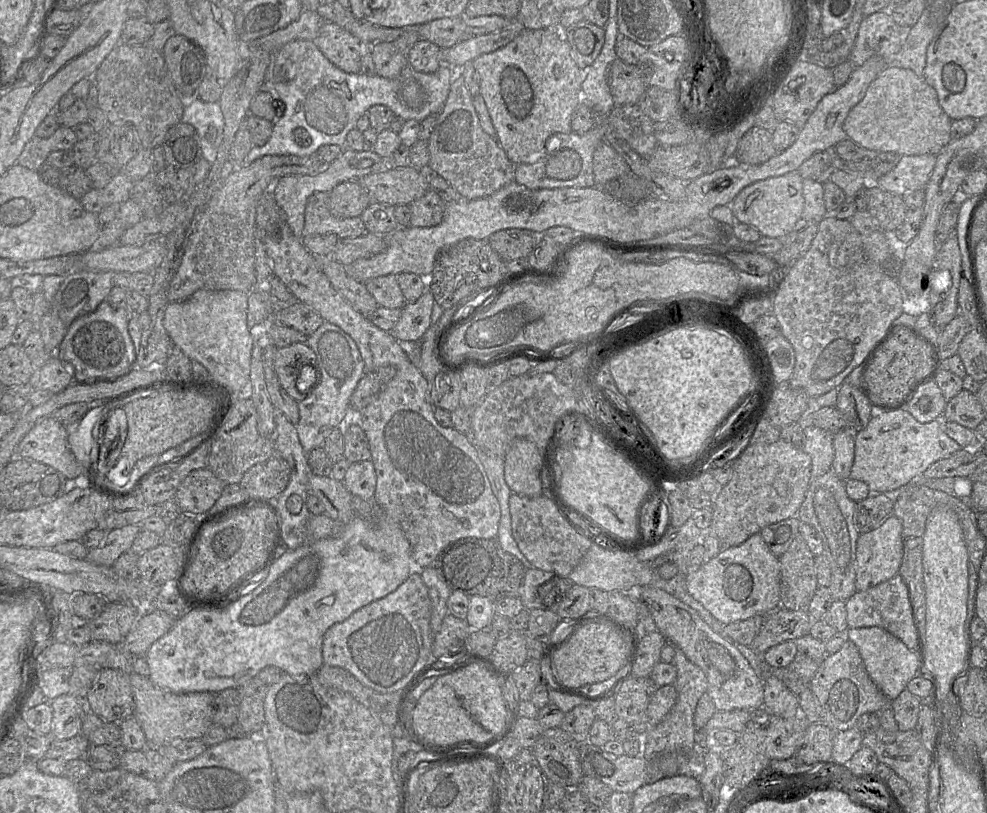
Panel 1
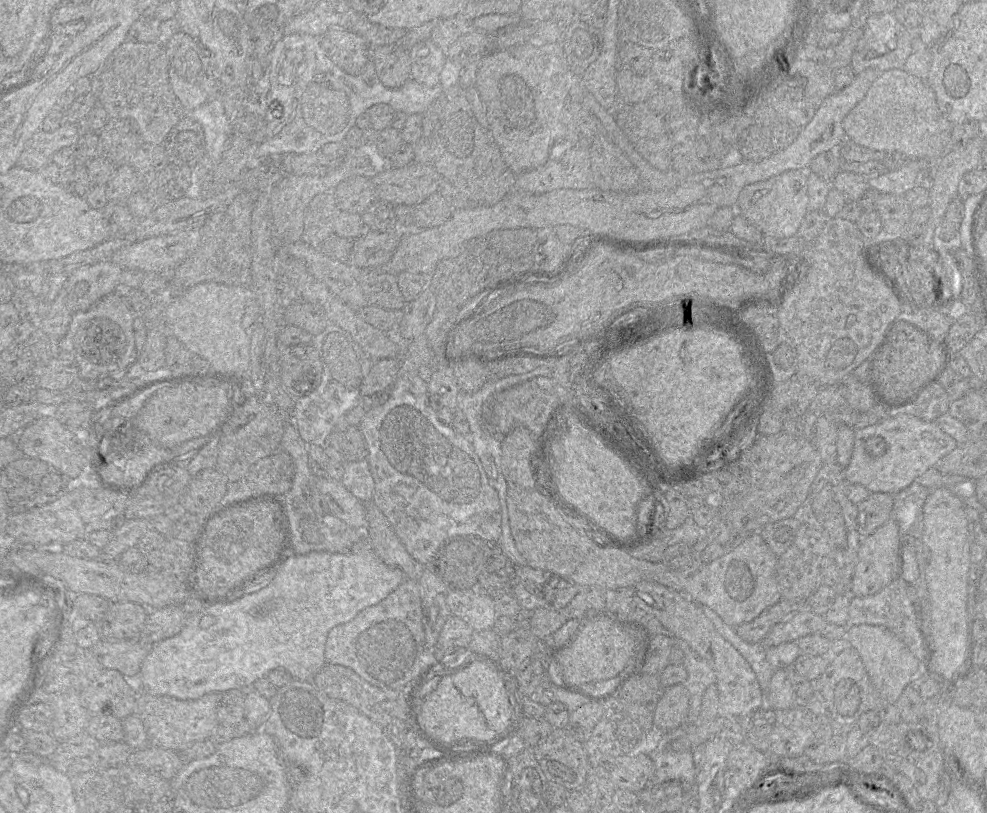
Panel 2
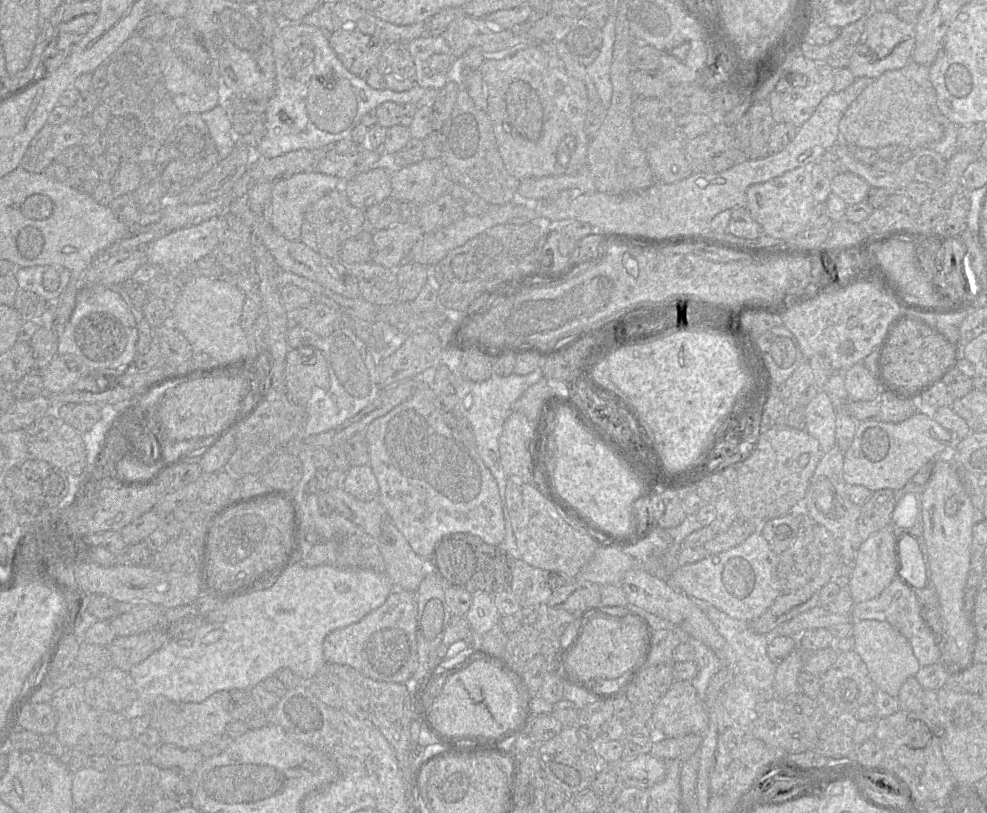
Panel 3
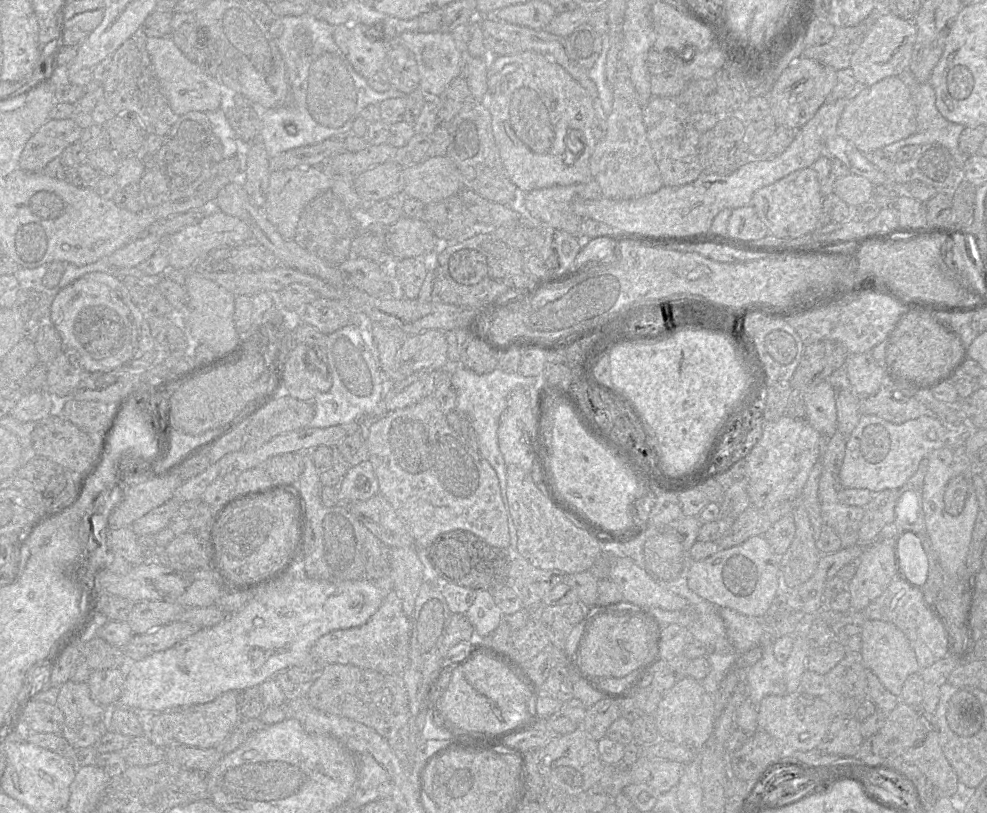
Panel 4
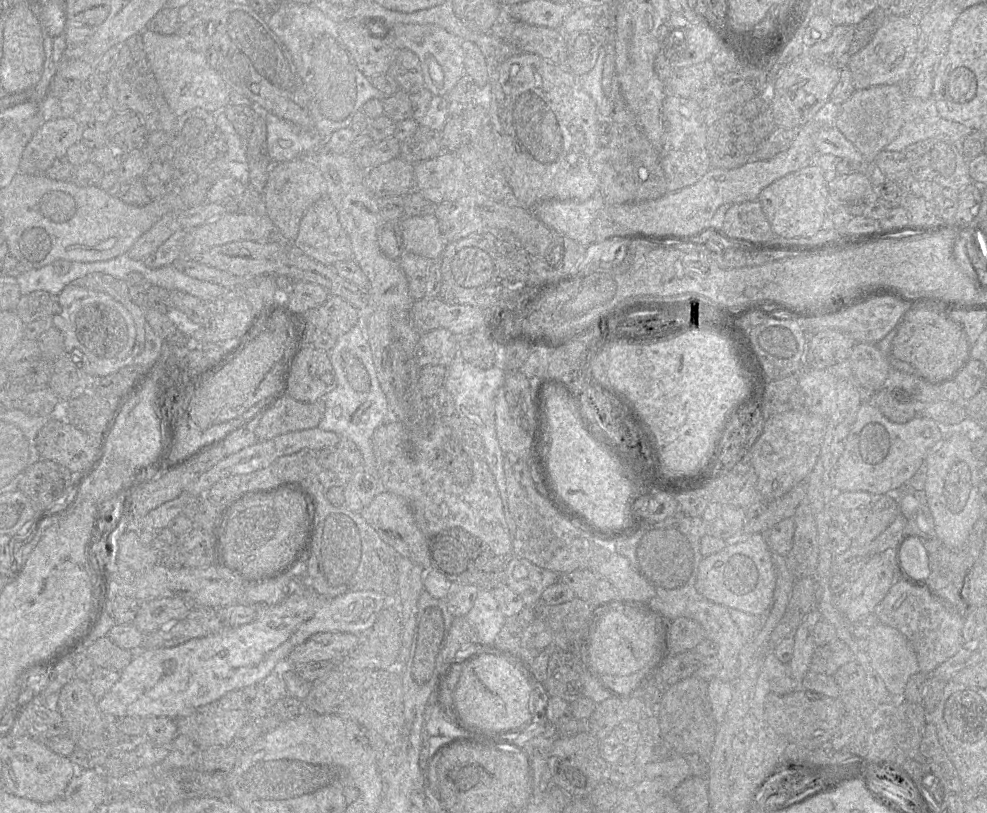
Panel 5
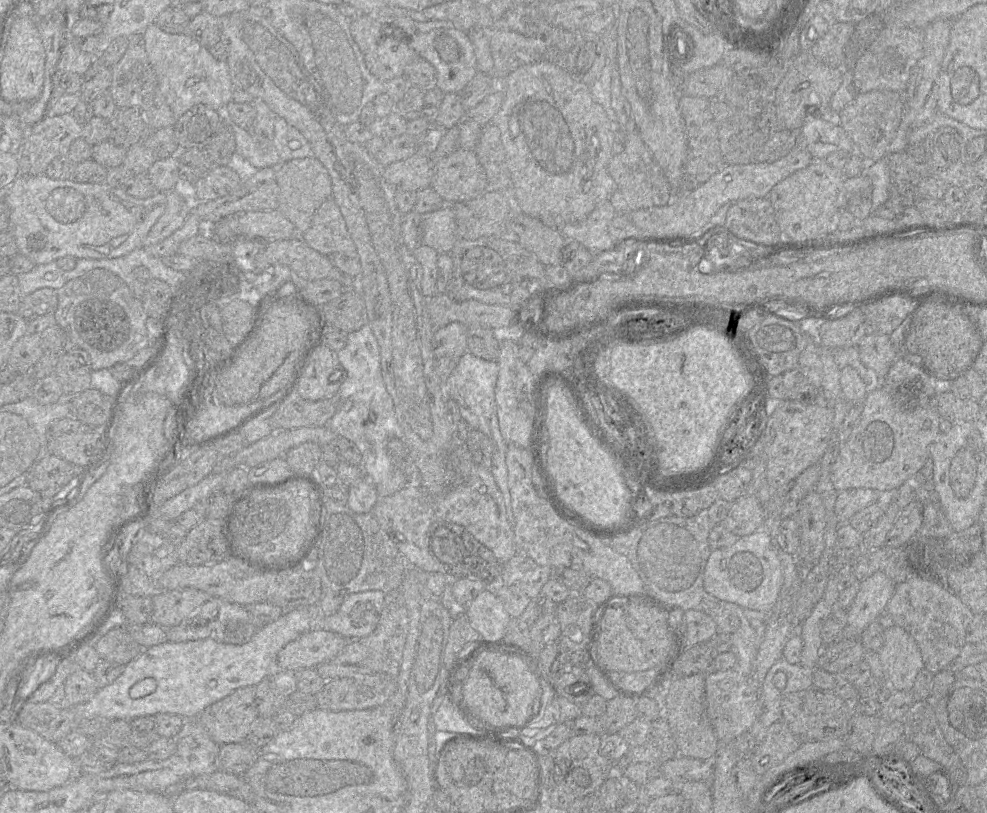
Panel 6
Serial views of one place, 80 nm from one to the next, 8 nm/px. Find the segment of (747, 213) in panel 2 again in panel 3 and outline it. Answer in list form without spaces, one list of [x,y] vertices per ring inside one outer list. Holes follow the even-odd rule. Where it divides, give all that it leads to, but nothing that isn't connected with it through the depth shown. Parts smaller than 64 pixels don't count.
[[[811,166],[799,167],[764,183],[750,186],[746,191],[745,208],[761,226],[765,236],[788,240],[810,227],[816,202],[812,195]]]

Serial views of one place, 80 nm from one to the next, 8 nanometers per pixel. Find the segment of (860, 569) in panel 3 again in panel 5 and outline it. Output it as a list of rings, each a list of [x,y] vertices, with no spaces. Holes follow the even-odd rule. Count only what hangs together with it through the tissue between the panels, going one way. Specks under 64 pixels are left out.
[[[887,549],[867,560],[859,577],[851,584],[851,603],[845,612],[851,624],[874,613],[898,578],[906,578],[898,566],[897,549]]]

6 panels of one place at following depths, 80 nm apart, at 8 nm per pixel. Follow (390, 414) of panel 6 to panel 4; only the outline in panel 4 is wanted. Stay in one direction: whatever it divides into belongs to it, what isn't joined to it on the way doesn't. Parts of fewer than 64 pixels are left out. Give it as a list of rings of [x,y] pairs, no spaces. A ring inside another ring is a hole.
[[[351,323],[326,336],[324,352],[328,358],[332,386],[329,391],[314,397],[315,415],[309,427],[326,428],[361,422],[366,430],[369,422],[377,421],[386,414],[383,398],[388,384],[378,360],[371,354],[359,328]]]

